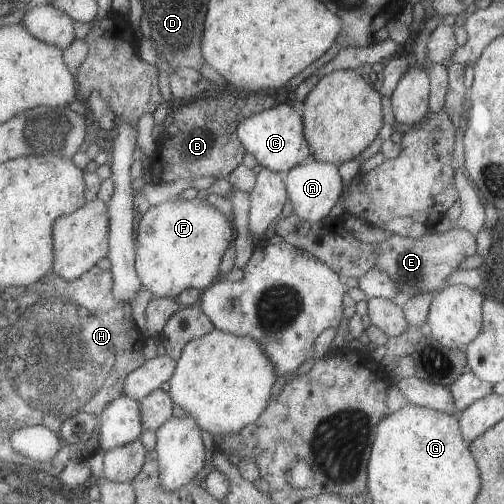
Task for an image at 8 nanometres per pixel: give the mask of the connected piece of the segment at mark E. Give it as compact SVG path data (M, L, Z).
M454 227L443 234L429 229L420 239L391 234L388 239L376 244L380 254L374 268L386 272L386 276L396 282L396 286L402 293L400 298L410 300L412 296L422 294L422 292L437 293L443 287L449 286L448 277L466 258L468 260L477 254L476 240L477 238L468 230L460 227Z

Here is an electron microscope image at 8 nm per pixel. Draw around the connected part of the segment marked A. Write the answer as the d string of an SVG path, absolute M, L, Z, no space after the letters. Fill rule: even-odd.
M309 159L299 166L294 166L284 180L289 199L294 207L293 214L306 222L320 222L322 218L329 216L332 207L339 201L344 190L342 176L338 166Z

